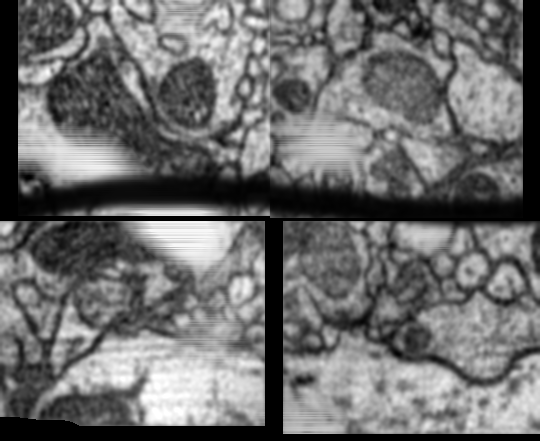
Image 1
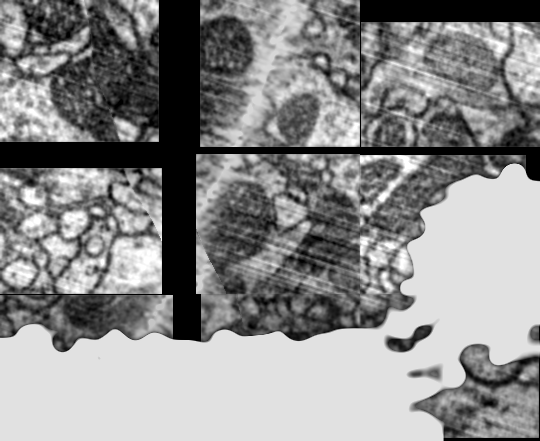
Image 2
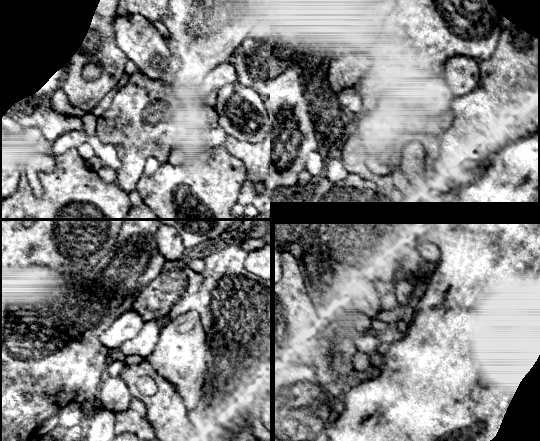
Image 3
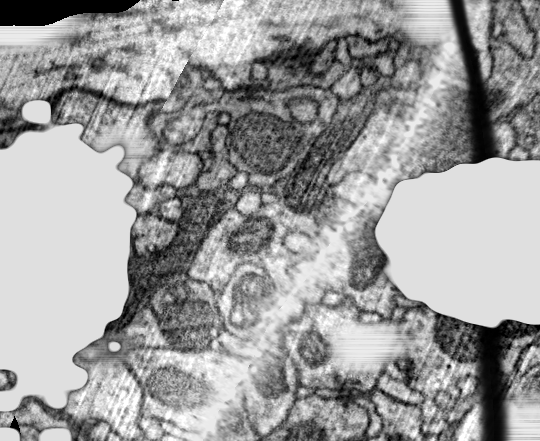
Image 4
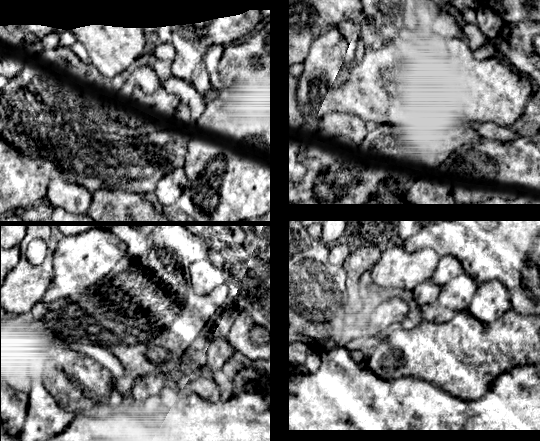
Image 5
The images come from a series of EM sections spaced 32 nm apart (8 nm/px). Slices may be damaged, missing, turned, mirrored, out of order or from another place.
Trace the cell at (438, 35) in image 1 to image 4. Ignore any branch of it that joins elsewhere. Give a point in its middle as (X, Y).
(151, 428)

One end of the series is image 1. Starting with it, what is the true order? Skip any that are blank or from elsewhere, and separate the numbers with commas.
1, 2, 3, 5, 4

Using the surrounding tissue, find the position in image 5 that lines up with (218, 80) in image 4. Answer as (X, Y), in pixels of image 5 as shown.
(349, 359)

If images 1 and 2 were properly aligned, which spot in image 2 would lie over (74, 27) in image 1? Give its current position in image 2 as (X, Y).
(82, 24)

